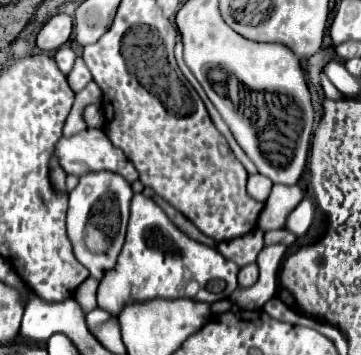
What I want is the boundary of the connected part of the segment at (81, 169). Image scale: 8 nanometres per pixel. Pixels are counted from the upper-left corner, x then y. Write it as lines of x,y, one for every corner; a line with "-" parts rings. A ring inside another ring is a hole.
88,128
84,132
74,134
74,136
62,136
56,142
54,156
58,158
58,164
62,166
62,170
72,176
82,176
86,172
96,172
96,170
112,170
112,172
122,174
130,184
138,180
138,172
136,172
134,164
124,156
124,152
120,148
116,148
108,140
104,130
100,130
100,128

